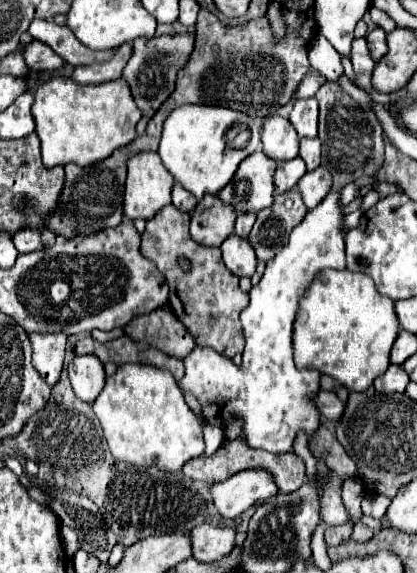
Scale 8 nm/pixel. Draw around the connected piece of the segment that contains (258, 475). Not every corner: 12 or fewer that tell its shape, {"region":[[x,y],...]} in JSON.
{"region":[[266,469],[212,485],[214,505],[234,519],[278,493]]}

